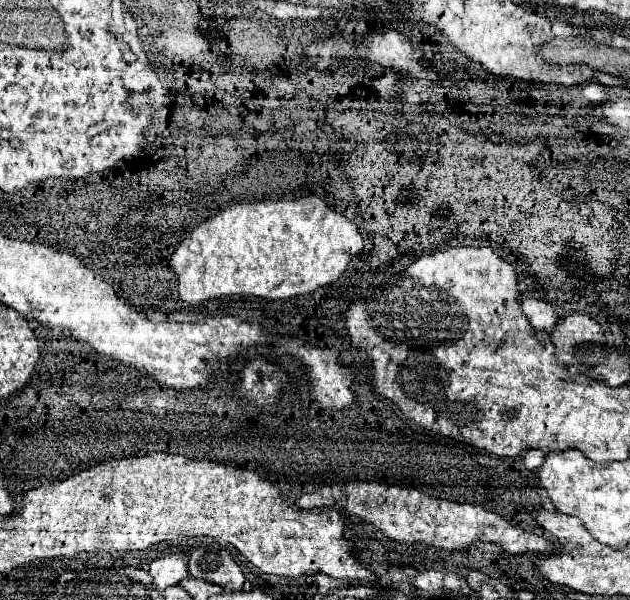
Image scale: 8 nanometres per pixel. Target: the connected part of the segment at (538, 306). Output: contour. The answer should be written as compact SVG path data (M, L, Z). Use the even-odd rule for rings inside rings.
M522 297L520 307L522 307L522 313L528 317L528 321L534 329L544 329L550 333L554 329L554 325L558 323L558 315L556 315L554 307L546 301Z

